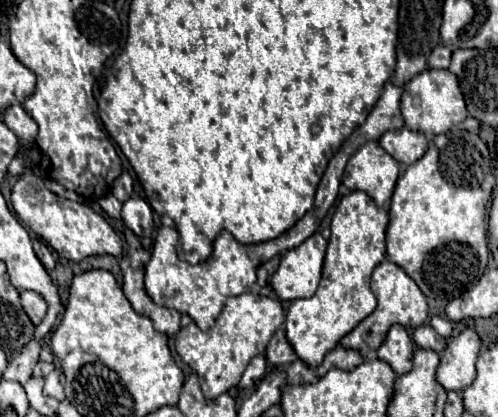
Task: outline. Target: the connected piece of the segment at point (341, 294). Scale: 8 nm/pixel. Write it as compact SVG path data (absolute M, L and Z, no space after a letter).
M350 192L340 198L332 216L332 236L324 258L322 280L316 294L308 300L294 300L286 314L286 336L294 352L308 366L318 366L338 342L354 330L376 308L376 296L370 290L374 268L386 260L386 230L390 214L376 206L366 192Z

